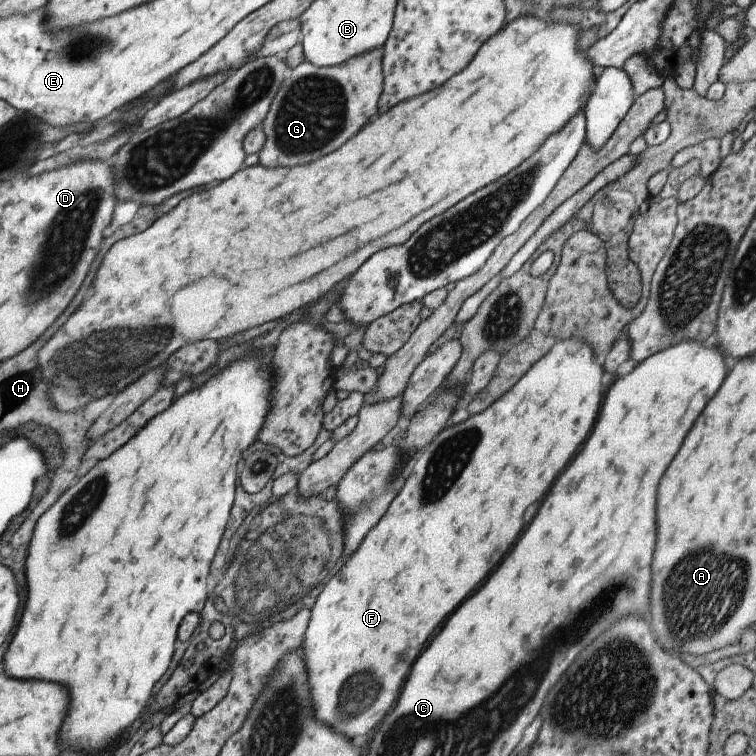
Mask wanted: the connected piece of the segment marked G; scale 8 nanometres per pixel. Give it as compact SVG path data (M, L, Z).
M383 46L334 66L316 66L305 60L289 70L263 120L262 126L266 140L259 150L260 164L266 168L278 168L278 166L288 168L288 166L298 166L298 164L310 164L334 152L336 148L340 148L378 112L378 100L382 94L383 80Z

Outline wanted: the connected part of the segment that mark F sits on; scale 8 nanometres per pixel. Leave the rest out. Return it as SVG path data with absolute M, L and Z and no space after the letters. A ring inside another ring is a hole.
M576 337L557 342L546 356L533 364L530 370L509 391L506 391L506 394L495 400L486 410L469 417L462 424L441 430L414 459L410 474L406 476L407 479L403 487L390 503L380 522L372 530L369 530L360 543L360 548L346 560L346 563L341 567L342 570L339 570L338 574L342 578L332 577L325 584L311 608L311 617L305 630L301 652L306 672L308 672L310 696L314 700L314 718L318 722L322 722L326 726L334 726L334 730L348 734L350 740L354 740L358 746L362 746L362 742L364 742L362 736L368 736L378 726L378 722L394 708L394 702L396 702L396 698L402 690L402 684L404 684L404 676L410 672L410 666L414 664L410 660L418 658L418 654L424 650L424 646L428 644L432 634L440 628L440 624L476 590L478 584L482 584L486 580L486 576L500 564L504 554L518 540L518 536L524 530L522 516L526 514L528 506L538 502L540 498L544 498L544 494L548 492L552 482L558 478L552 474L562 470L566 460L572 460L578 454L578 450L582 448L582 442L588 438L588 434L596 422L596 416L600 412L600 402L602 402L600 386L602 386L604 370L594 362L594 356L592 356L592 350L588 344L587 341Z

